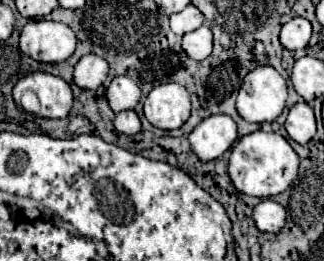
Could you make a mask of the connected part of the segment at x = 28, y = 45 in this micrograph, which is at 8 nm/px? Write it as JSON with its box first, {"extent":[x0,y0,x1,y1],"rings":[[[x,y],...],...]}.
{"extent":[21,20,77,62],"rings":[[[29,20],[21,30],[21,52],[37,62],[63,62],[75,52],[77,38],[67,24]]]}

